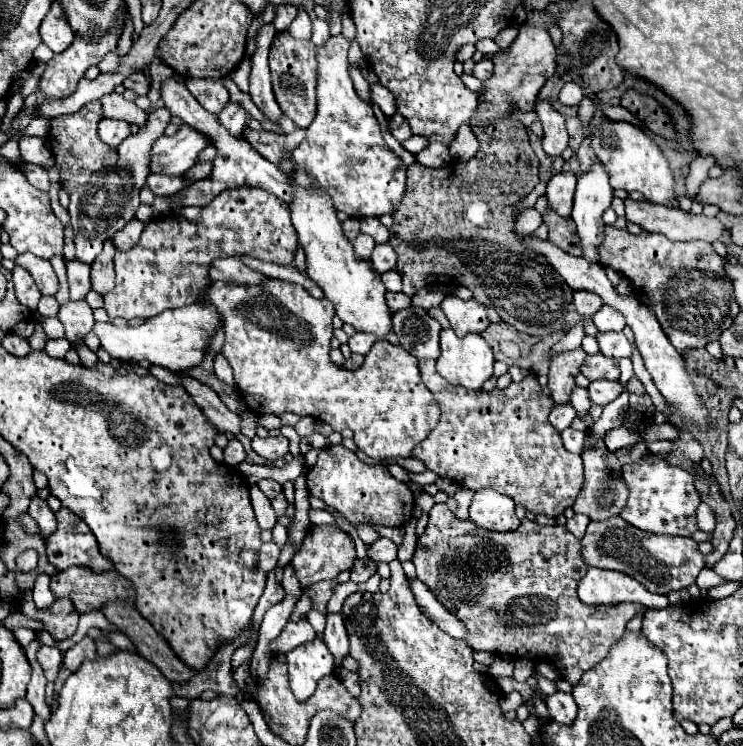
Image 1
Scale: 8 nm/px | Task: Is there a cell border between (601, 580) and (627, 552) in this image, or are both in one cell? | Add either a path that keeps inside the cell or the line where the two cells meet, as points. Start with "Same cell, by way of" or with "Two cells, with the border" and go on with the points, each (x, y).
Two cells, with the border (588, 566), (626, 573), (641, 583), (642, 586), (645, 586), (646, 590), (651, 591), (651, 593), (667, 595)

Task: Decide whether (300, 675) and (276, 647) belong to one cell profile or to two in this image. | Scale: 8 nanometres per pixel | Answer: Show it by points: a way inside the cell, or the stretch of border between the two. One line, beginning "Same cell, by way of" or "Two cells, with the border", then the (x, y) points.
Two cells, with the border (286, 654), (295, 647), (300, 647), (315, 639), (316, 631), (305, 620)

